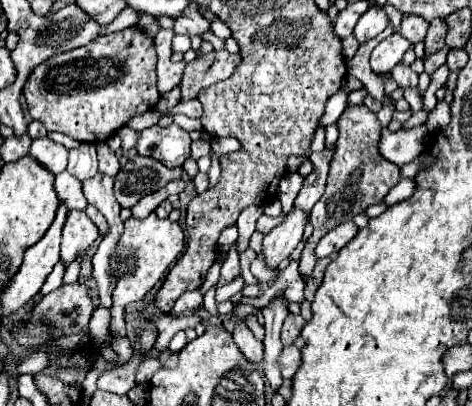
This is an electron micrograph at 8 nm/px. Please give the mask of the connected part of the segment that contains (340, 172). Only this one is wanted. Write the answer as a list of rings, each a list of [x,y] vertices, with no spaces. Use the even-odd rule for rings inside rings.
[[[351,104],[337,120],[339,126],[339,140],[333,152],[333,162],[329,168],[329,178],[325,192],[321,200],[313,206],[309,220],[313,224],[313,234],[305,244],[305,250],[301,254],[299,272],[303,278],[309,278],[309,274],[315,268],[315,246],[317,242],[335,226],[341,222],[353,220],[353,216],[365,212],[373,204],[381,204],[389,190],[401,180],[401,168],[391,164],[379,154],[379,138],[381,138],[381,126],[377,116],[365,106],[365,104]]]

